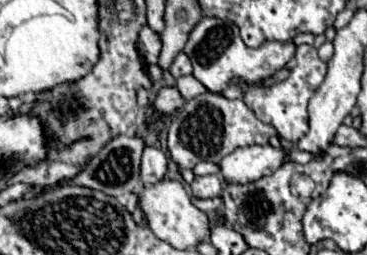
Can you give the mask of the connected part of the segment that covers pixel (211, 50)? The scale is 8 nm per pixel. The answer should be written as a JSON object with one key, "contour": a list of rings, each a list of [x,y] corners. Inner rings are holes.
{"contour":[[[203,17],[201,23],[197,23],[197,27],[191,31],[189,41],[183,47],[183,51],[191,57],[193,77],[199,79],[213,93],[223,91],[235,77],[241,77],[249,83],[259,83],[261,79],[273,75],[277,69],[283,69],[295,55],[295,49],[297,47],[293,41],[263,43],[257,49],[247,47],[239,37],[237,25],[217,17]]]}

